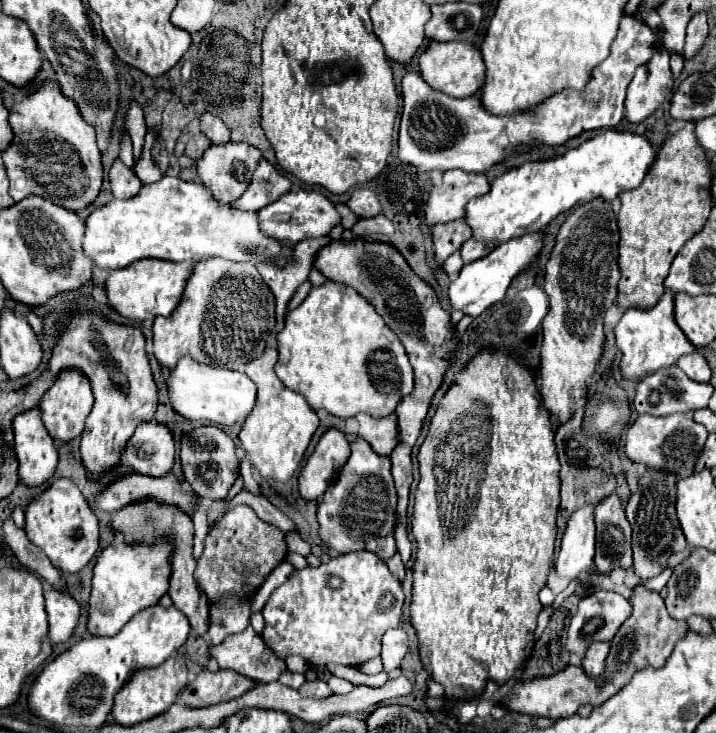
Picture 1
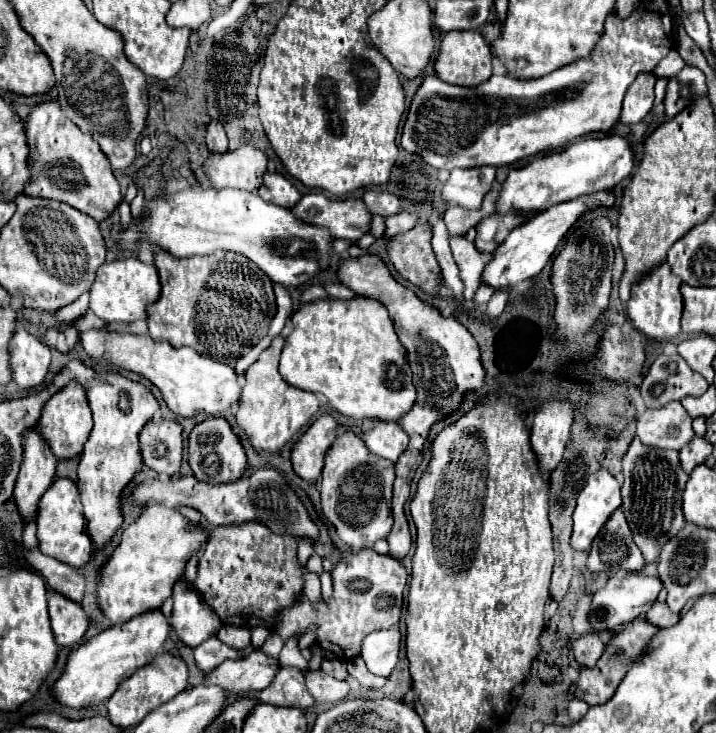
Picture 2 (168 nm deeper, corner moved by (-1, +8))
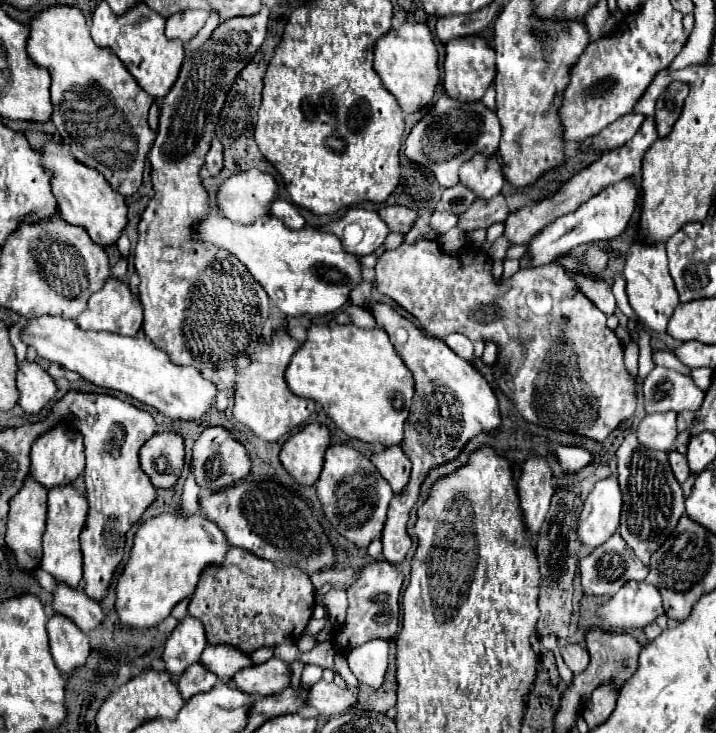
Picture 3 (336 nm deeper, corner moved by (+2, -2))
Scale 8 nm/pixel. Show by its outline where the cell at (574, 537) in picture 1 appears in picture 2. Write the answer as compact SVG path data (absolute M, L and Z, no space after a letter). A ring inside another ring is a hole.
M607 470L593 472L577 498L577 506L573 512L571 548L575 552L589 552L593 538L619 506L619 482Z

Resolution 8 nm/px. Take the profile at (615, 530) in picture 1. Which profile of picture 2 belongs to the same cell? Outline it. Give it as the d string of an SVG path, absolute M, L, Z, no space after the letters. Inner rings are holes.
M617 508L597 534L597 540L593 540L587 568L591 572L609 572L617 568L641 570L643 566L645 560L631 538L631 530L623 516L623 510Z

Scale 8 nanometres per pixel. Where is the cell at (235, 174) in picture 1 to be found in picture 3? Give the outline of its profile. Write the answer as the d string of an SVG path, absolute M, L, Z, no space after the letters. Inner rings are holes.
M248 170L222 182L216 204L228 220L250 226L260 216L270 214L270 204L278 200L276 190L276 182L270 174Z

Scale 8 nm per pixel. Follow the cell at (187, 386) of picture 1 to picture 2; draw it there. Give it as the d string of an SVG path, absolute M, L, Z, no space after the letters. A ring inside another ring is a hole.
M109 330L81 332L81 342L85 352L97 364L111 362L149 378L161 390L165 404L177 416L221 416L221 412L231 408L241 396L241 386L237 382L239 374L235 368L211 358L203 358L193 348L173 348L169 342L153 340L149 334Z

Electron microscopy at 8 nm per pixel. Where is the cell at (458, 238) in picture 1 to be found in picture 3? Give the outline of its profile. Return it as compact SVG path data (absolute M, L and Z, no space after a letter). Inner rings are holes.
M502 194L484 200L484 198L476 198L470 206L470 210L466 210L464 214L460 214L458 220L458 228L464 232L472 232L476 228L490 228L496 222L504 222L508 218L508 206Z

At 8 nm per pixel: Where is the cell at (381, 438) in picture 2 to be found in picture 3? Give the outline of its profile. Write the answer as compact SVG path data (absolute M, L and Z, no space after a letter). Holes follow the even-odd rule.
M400 446L384 448L378 454L372 454L372 464L378 468L382 478L390 484L394 494L400 494L410 480L410 460Z

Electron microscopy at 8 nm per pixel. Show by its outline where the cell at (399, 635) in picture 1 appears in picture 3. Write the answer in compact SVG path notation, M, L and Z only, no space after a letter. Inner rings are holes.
M370 640L346 652L348 666L362 684L368 684L372 688L382 686L388 666L388 646L390 644L386 640Z

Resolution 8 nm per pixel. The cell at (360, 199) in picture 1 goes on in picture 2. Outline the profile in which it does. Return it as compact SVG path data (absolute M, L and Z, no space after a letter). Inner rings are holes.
M367 190L363 194L363 202L367 204L371 214L381 214L381 216L393 216L401 212L399 208L399 198L389 194L389 192L377 192L377 190Z

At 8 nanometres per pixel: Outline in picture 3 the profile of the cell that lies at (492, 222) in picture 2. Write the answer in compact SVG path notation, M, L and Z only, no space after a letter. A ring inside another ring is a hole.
M646 118L640 126L640 130L636 132L636 136L622 148L614 150L614 152L606 152L602 158L598 158L596 162L592 162L590 166L586 166L584 170L580 170L576 176L572 176L572 180L562 186L554 196L538 202L538 204L532 204L532 206L526 206L522 208L520 212L514 212L508 216L506 220L506 230L504 230L504 236L508 240L512 240L514 244L528 244L536 234L540 234L542 228L546 228L550 222L554 222L556 218L564 216L564 214L570 214L574 212L580 204L584 204L586 200L590 200L592 196L596 196L602 188L618 182L618 180L624 180L624 178L630 178L632 174L640 174L640 166L642 166L642 156L646 154L646 150L654 144L654 140L658 138L656 134L656 124L654 124L654 118Z

